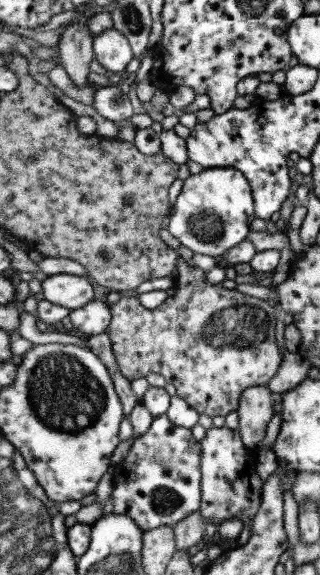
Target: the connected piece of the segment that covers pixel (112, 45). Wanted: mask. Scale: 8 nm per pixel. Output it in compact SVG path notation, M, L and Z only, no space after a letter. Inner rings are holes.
M114 27L97 35L94 53L100 65L115 74L122 74L135 57L127 37Z

